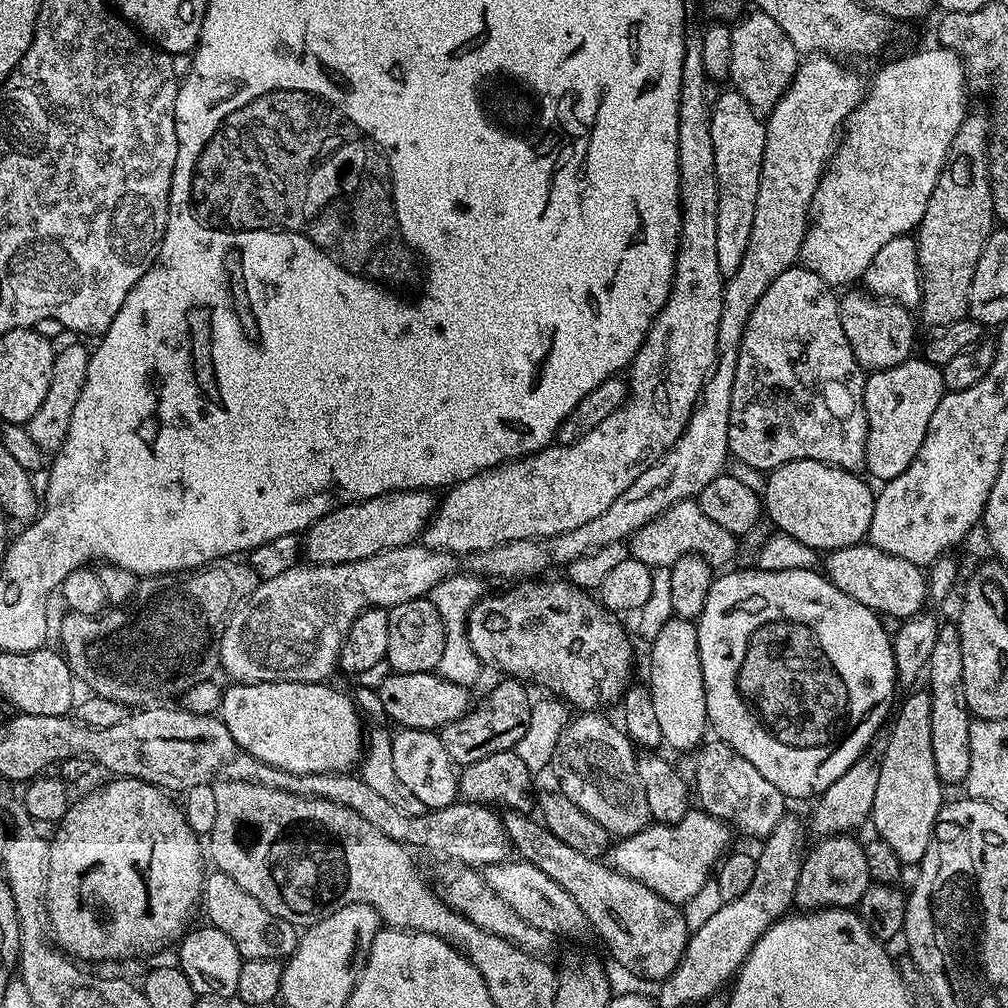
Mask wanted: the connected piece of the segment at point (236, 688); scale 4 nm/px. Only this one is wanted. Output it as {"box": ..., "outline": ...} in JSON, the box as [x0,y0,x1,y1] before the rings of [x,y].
{"box":[219,682,366,774],"outline":[[[239,682],[229,683],[223,689],[220,698],[219,717],[224,721],[226,730],[230,730],[230,738],[234,738],[234,742],[238,742],[238,746],[242,750],[246,750],[254,758],[258,758],[262,762],[266,762],[275,768],[281,768],[287,772],[294,774],[330,774],[331,772],[349,772],[359,765],[362,759],[362,753],[366,747],[366,728],[360,725],[362,712],[357,707],[355,699],[351,695],[348,696],[344,692],[339,692],[336,688],[331,688],[331,683],[321,682],[318,684],[299,684],[298,682],[258,682],[257,684],[242,684]]]}

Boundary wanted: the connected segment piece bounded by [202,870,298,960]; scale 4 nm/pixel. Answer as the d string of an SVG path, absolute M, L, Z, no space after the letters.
M212 870L205 875L202 912L203 908L205 914L208 915L207 923L213 928L222 930L222 934L226 934L230 938L230 942L234 942L234 946L244 960L287 958L296 951L298 943L298 932L296 936L297 925L270 914L270 910L266 910L266 906L262 906L262 902L256 901L255 898L250 898L250 894L246 894L246 890L242 890L242 886L238 886L238 882L234 882L234 878L230 878L230 874Z

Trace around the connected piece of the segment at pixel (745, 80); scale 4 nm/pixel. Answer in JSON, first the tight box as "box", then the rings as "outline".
{"box":[728,10,802,114],"outline":[[[752,10],[749,16],[741,18],[737,24],[731,25],[730,38],[730,70],[728,71],[735,91],[746,98],[753,108],[767,114],[780,101],[782,94],[790,86],[796,67],[800,65],[802,56],[796,51],[794,42],[786,38],[782,26],[770,18],[770,14]]]}

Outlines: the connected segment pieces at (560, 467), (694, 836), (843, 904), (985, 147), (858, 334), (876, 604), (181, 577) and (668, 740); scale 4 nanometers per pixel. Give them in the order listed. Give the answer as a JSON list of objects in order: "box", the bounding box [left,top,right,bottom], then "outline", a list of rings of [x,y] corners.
[{"box":[422,34,726,558],"outline":[[[692,34],[688,36],[688,45],[684,51],[682,64],[682,82],[678,90],[678,186],[680,187],[680,245],[676,251],[676,269],[672,279],[672,289],[662,306],[662,310],[654,318],[638,354],[632,359],[630,367],[626,372],[626,383],[628,386],[628,399],[624,401],[622,407],[614,410],[610,418],[602,418],[590,434],[578,438],[578,442],[573,444],[557,443],[555,446],[543,448],[542,451],[536,452],[533,456],[521,456],[519,460],[510,460],[500,465],[499,468],[491,468],[488,472],[480,472],[474,478],[462,481],[461,484],[454,484],[451,488],[443,493],[439,501],[436,515],[432,517],[427,528],[424,529],[422,543],[425,548],[433,548],[439,552],[451,552],[457,558],[467,557],[469,554],[482,554],[499,544],[509,544],[515,540],[543,540],[545,538],[554,538],[558,534],[566,534],[578,530],[578,526],[586,526],[590,518],[598,518],[654,462],[658,462],[664,457],[664,453],[670,451],[674,442],[683,434],[688,427],[688,419],[692,416],[692,411],[696,408],[696,403],[700,400],[700,391],[704,388],[704,383],[708,380],[708,374],[716,364],[716,343],[718,342],[718,318],[722,318],[722,298],[724,297],[724,285],[726,278],[718,266],[718,170],[714,170],[714,141],[710,139],[710,118],[712,117],[712,105],[710,95],[708,96],[708,87],[710,81],[706,70],[702,66],[702,46],[700,45],[700,36]]]},{"box":[610,810,730,906],"outline":[[[689,810],[686,818],[682,818],[682,822],[677,824],[652,822],[638,834],[617,839],[610,848],[610,857],[612,856],[610,864],[612,868],[632,879],[637,879],[638,882],[642,882],[643,886],[648,886],[655,894],[672,904],[683,906],[708,885],[714,869],[721,863],[725,853],[729,851],[728,832],[730,833],[729,825],[716,816],[710,816],[703,810]]]},{"box":[795,834,873,910],"outline":[[[837,834],[817,839],[816,845],[807,849],[806,855],[800,861],[798,886],[796,887],[795,907],[800,910],[815,910],[817,908],[850,908],[859,905],[862,894],[866,894],[868,885],[873,883],[864,853],[864,844],[856,841],[852,834]]]},{"box":[914,115,994,329],"outline":[[[965,115],[964,121],[958,126],[954,142],[950,142],[948,157],[944,169],[938,174],[938,182],[934,182],[934,194],[930,194],[930,202],[926,202],[926,214],[922,214],[920,227],[914,233],[921,275],[921,303],[918,314],[922,316],[921,323],[924,322],[931,329],[939,329],[968,316],[968,295],[970,282],[974,282],[974,266],[978,266],[978,258],[986,246],[988,237],[994,231],[992,180],[988,177],[989,167],[989,117]]]},{"box":[839,290,917,374],"outline":[[[848,290],[848,292],[839,297],[840,301],[840,317],[842,318],[842,330],[846,330],[846,342],[850,342],[850,350],[854,350],[854,358],[865,373],[871,374],[878,370],[890,370],[890,366],[898,366],[902,362],[906,362],[913,355],[912,343],[916,340],[917,321],[912,321],[913,313],[909,309],[904,308],[901,304],[893,304],[890,300],[877,298],[867,291],[852,292],[856,290]]]},{"box":[822,542,930,622],"outline":[[[867,542],[834,548],[825,556],[828,557],[822,567],[823,575],[834,586],[838,586],[842,594],[850,594],[871,612],[903,622],[925,611],[924,603],[929,603],[930,597],[928,577],[921,565],[906,562],[906,558],[898,558],[894,554],[886,554]]]},{"box":[60,558,260,706],"outline":[[[225,558],[213,560],[203,568],[194,568],[191,572],[167,572],[161,576],[146,576],[141,579],[136,595],[132,597],[127,606],[112,606],[98,616],[83,616],[77,612],[68,612],[65,620],[60,624],[60,644],[62,655],[67,660],[73,677],[81,685],[88,687],[87,691],[94,696],[101,696],[107,700],[113,700],[125,706],[144,706],[149,702],[160,702],[163,696],[183,697],[191,688],[202,682],[212,680],[215,672],[220,668],[219,655],[214,654],[214,632],[212,628],[219,629],[227,621],[228,617],[240,607],[241,603],[254,594],[256,587],[260,585],[260,575],[253,570],[251,563],[240,558]]]},{"box":[646,618,710,749],"outline":[[[671,618],[650,644],[650,650],[652,657],[648,660],[646,683],[654,698],[654,711],[658,727],[662,729],[662,741],[672,748],[695,749],[705,739],[704,731],[707,733],[710,728],[695,623]]]}]

